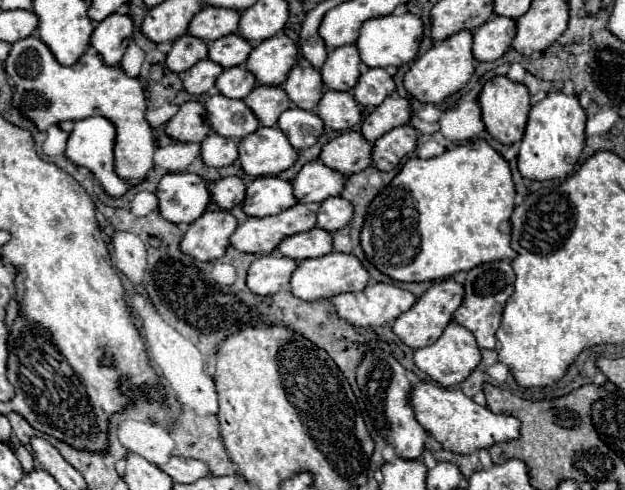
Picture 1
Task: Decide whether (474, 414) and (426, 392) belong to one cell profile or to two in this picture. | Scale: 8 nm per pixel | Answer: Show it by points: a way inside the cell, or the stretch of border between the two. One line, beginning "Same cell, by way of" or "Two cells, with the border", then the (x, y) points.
Same cell, by way of (462, 403)

